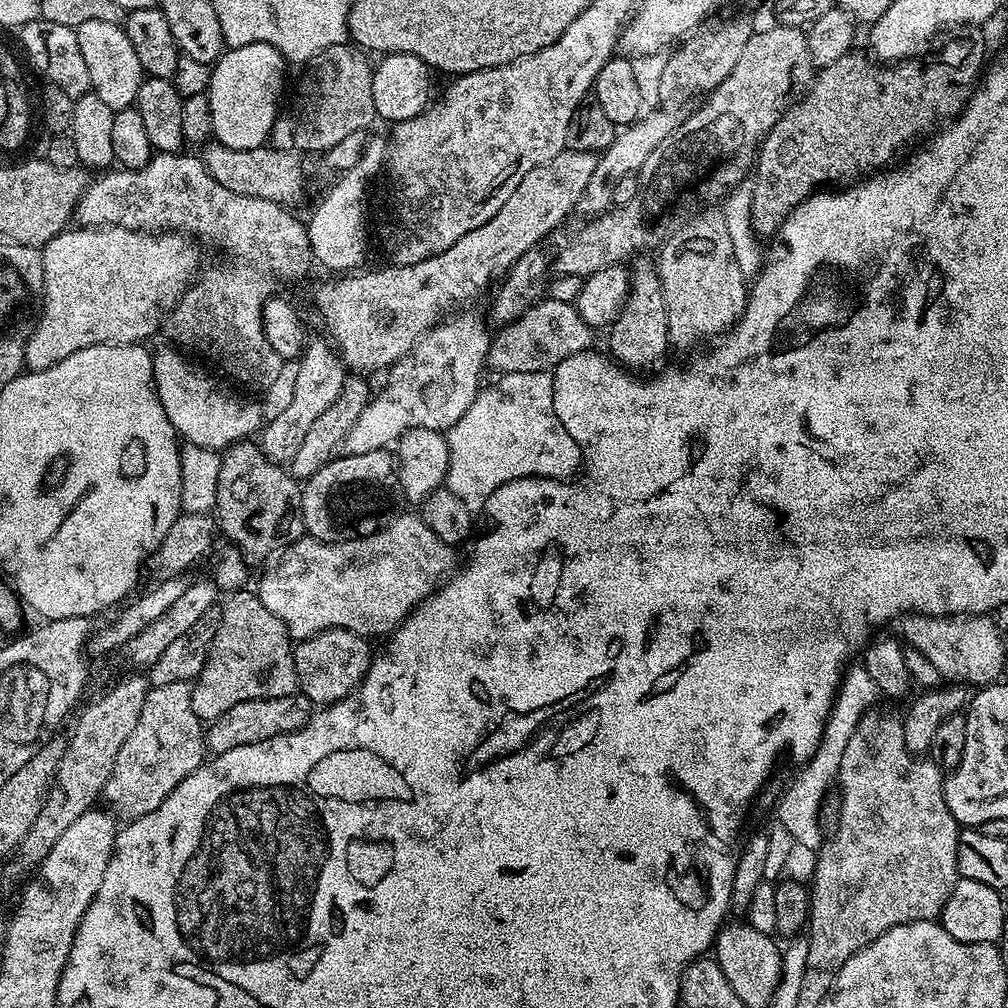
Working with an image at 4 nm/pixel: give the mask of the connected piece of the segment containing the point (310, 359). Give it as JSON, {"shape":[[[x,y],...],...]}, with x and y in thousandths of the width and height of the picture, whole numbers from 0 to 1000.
{"shape":[[[307,336],[303,340],[302,348],[297,355],[296,375],[292,382],[292,395],[288,398],[288,403],[284,403],[284,408],[276,411],[276,415],[265,418],[257,430],[258,444],[272,460],[282,462],[290,457],[292,450],[296,450],[296,442],[304,438],[304,430],[308,428],[308,422],[322,407],[327,407],[331,395],[339,391],[339,383],[343,376],[341,359],[332,344],[324,336],[321,337]]]}

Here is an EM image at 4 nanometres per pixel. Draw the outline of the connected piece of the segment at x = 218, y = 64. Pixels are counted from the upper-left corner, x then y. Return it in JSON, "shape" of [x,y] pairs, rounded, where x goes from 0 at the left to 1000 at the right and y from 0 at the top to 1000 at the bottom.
{"shape":[[[264,42],[226,48],[209,64],[204,90],[213,142],[232,149],[252,149],[267,142],[279,106],[278,78],[282,75],[282,66],[281,54]]]}

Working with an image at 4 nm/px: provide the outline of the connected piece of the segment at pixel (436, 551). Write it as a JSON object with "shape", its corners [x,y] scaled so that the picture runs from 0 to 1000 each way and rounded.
{"shape":[[[416,511],[397,512],[394,516],[387,517],[382,524],[375,524],[352,534],[342,534],[334,540],[320,540],[318,536],[309,534],[289,537],[281,545],[277,553],[279,556],[275,555],[266,562],[271,563],[261,564],[262,572],[258,575],[258,583],[256,582],[260,601],[264,601],[272,613],[281,617],[291,636],[314,631],[328,623],[342,623],[362,633],[384,632],[397,622],[397,618],[423,592],[441,578],[442,573],[449,570],[453,559],[452,552],[448,549],[451,548],[449,541],[440,540],[438,534],[435,534],[435,530],[431,530],[428,522]]]}

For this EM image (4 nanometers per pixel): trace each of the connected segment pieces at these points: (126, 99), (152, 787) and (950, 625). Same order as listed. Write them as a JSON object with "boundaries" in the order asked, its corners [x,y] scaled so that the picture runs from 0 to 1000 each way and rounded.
{"boundaries":[[[[81,22],[75,29],[75,37],[89,72],[90,90],[95,91],[114,112],[132,106],[145,72],[141,69],[141,62],[137,62],[137,54],[133,54],[133,45],[129,38],[125,38],[122,27],[113,22]]],[[[172,677],[169,681],[148,682],[141,709],[129,724],[129,732],[121,736],[121,744],[117,744],[113,764],[101,787],[102,797],[107,797],[104,799],[123,815],[149,808],[203,753],[204,722],[192,708],[190,679]]],[[[901,609],[896,612],[897,631],[900,642],[914,647],[921,654],[921,659],[933,671],[938,671],[940,677],[955,677],[957,680],[986,679],[993,674],[996,667],[996,635],[991,618],[980,609],[961,609],[958,611],[915,611]]]]}

